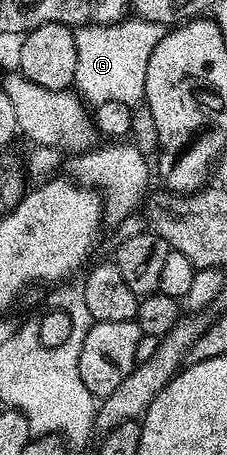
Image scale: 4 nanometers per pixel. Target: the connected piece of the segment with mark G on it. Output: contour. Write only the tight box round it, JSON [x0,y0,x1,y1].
[73,17,165,109]

